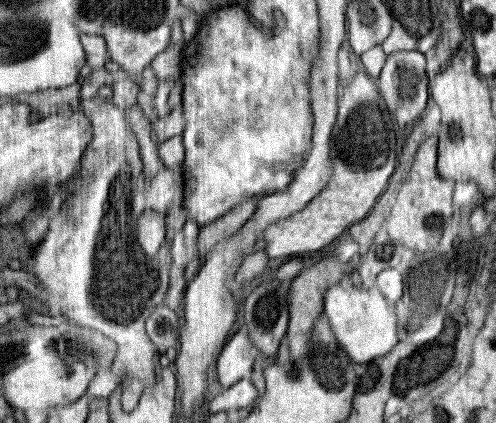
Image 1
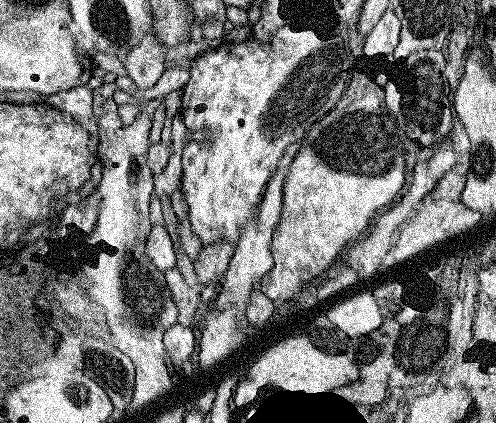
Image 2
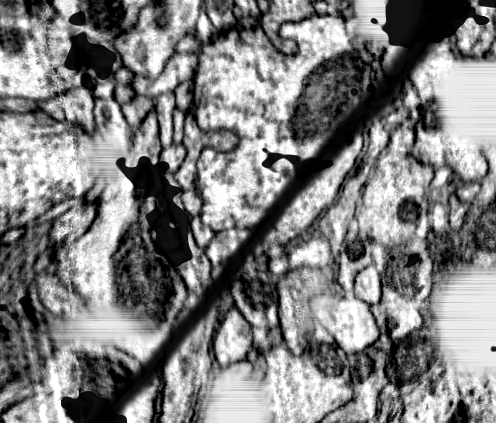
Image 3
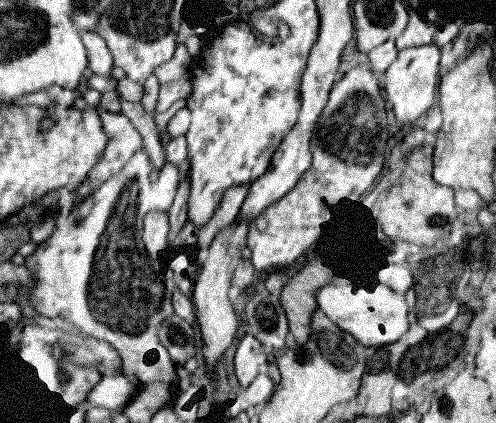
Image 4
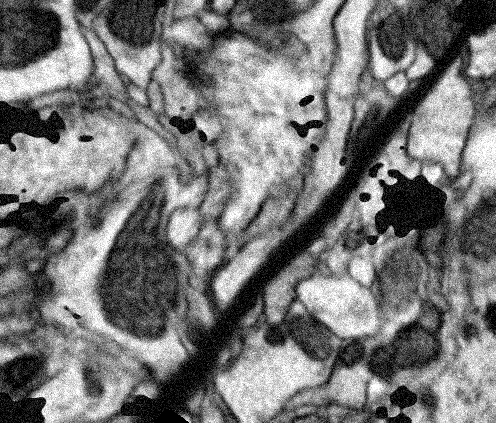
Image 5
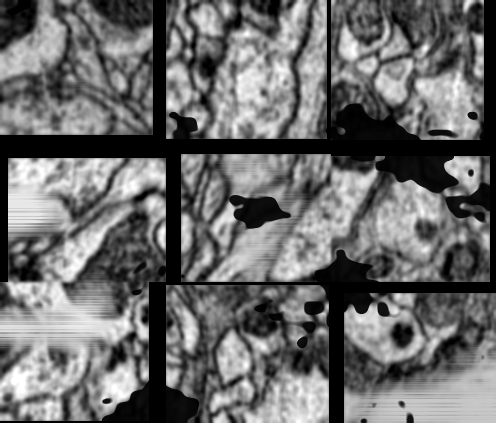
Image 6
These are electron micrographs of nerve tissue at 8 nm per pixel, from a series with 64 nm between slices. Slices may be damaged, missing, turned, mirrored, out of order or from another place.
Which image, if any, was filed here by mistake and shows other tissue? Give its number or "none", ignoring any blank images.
none

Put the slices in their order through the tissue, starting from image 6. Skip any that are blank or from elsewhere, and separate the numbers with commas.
6, 5, 4, 1, 3, 2

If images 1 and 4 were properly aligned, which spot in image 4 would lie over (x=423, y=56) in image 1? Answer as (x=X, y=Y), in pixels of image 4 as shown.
(x=440, y=49)

